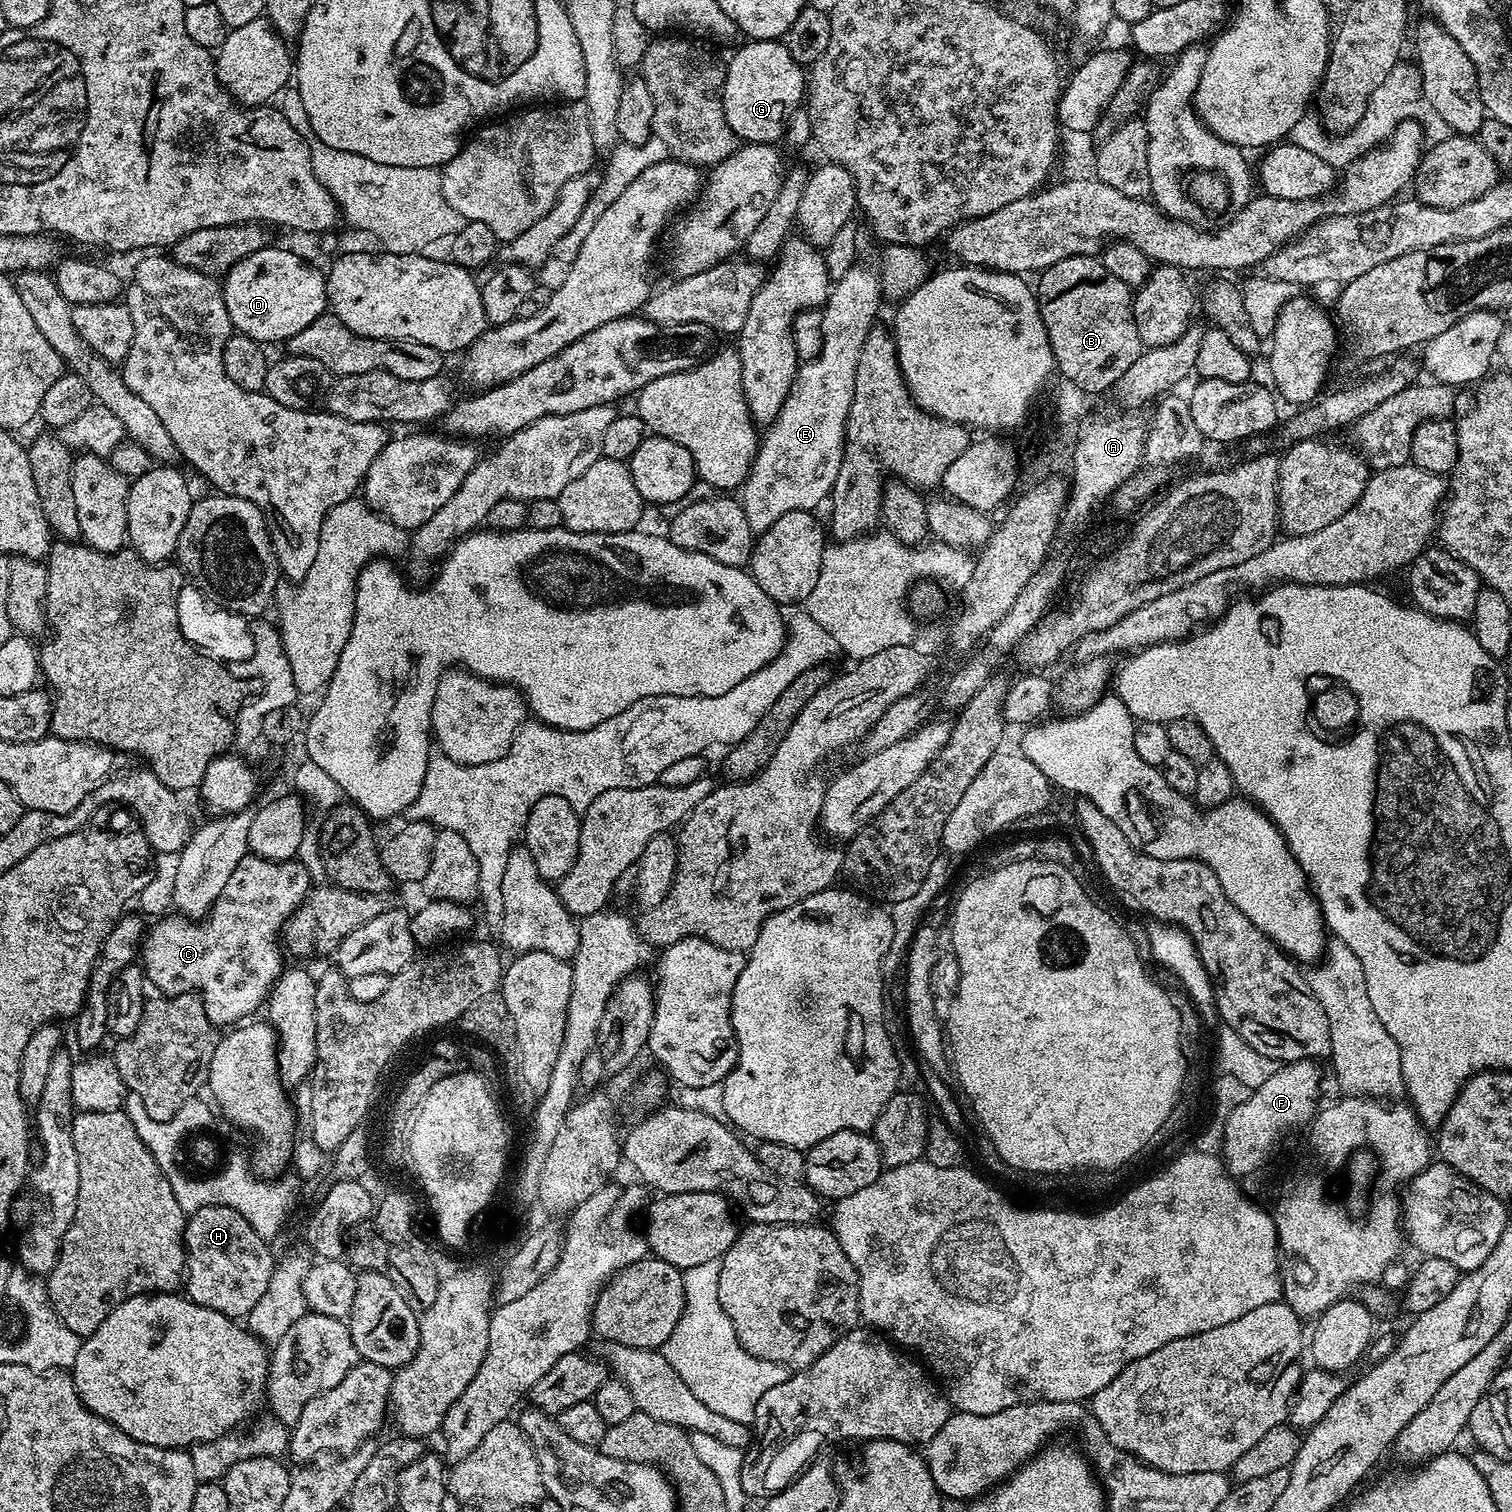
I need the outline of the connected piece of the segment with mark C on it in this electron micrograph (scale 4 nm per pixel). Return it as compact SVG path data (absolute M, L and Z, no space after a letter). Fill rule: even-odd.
M255 854L244 856L226 882L222 897L212 905L203 919L193 922L185 915L168 914L157 919L153 928L151 925L147 929L138 951L138 960L147 983L151 987L153 984L157 993L171 997L178 988L176 980L170 980L168 976L272 976L277 980L286 968L282 955L284 923L296 913L313 887L306 866L299 859L267 860Z

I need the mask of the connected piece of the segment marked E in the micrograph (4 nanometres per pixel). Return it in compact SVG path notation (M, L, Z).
M855 266L831 285L828 300L822 309L822 350L818 350L815 358L803 361L797 367L792 389L788 391L786 402L780 406L780 413L767 425L765 432L768 433L765 436L763 433L759 441L752 469L738 496L753 534L774 526L782 514L790 514L794 510L816 510L823 500L825 503L829 499L844 457L844 435L850 402L854 398L854 370L858 370L858 354L862 354L862 342L866 340L866 334L877 323L876 311L880 308L880 300L880 277L873 269L871 272L868 268Z

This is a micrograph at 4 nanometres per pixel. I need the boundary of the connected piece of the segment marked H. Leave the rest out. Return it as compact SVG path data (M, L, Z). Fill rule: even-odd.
M206 1206L202 1210L191 1213L184 1226L184 1250L186 1253L186 1295L198 1306L206 1306L210 1310L218 1310L218 1314L226 1314L233 1318L244 1318L254 1306L258 1306L258 1298L266 1294L266 1286L270 1286L272 1272L278 1260L270 1249L269 1241L261 1238L258 1230L238 1214L238 1210L230 1210L230 1206Z

